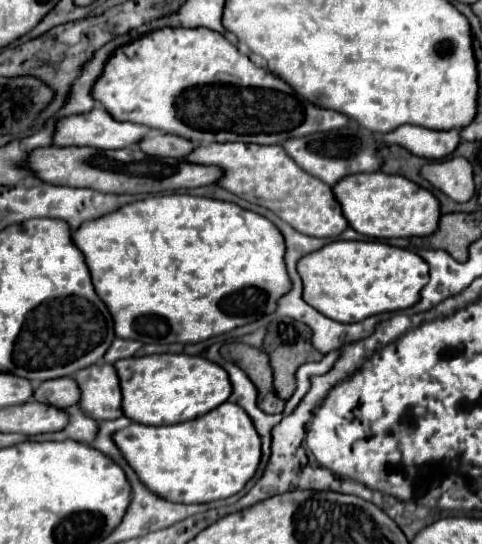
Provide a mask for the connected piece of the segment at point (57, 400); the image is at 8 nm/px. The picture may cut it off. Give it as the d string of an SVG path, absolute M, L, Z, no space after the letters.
M60 377L60 379L44 381L36 387L34 399L60 407L60 409L68 409L70 405L76 405L80 401L80 387L74 377Z

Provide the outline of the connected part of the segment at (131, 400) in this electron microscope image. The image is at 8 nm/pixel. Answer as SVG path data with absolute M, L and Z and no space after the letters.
M146 355L146 357L130 357L114 363L120 387L122 387L122 409L124 415L136 423L146 425L170 425L184 423L204 415L224 401L228 401L232 393L232 385L228 381L228 373L204 359L204 357L188 357L188 355Z

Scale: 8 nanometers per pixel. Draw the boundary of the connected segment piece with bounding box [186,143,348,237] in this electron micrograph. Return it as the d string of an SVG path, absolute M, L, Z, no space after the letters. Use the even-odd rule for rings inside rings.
M212 143L208 147L194 149L194 153L186 159L202 165L222 165L222 169L226 169L226 177L222 177L218 185L250 203L256 203L258 199L260 205L272 209L282 221L300 233L310 237L338 237L348 227L332 187L306 173L292 157L284 153L280 145L260 147L242 143Z

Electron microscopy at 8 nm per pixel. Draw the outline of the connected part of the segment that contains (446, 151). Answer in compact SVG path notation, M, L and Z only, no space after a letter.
M402 125L396 131L382 135L382 141L390 141L392 145L402 145L418 157L444 159L454 153L456 145L462 139L460 139L460 133L454 129L450 133L434 133L432 129Z

